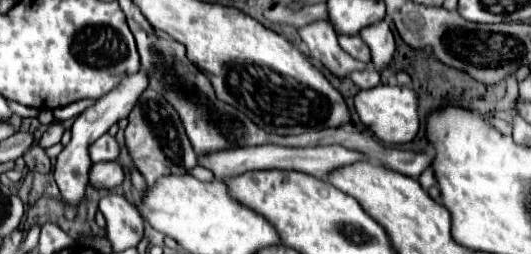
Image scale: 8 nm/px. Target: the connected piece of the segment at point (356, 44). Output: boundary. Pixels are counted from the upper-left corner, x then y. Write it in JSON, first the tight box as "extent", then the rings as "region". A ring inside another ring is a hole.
{"extent":[339,37,371,63],"region":[[[339,37],[339,45],[345,53],[349,53],[353,59],[357,61],[363,61],[363,63],[369,63],[371,61],[371,55],[369,55],[369,49],[367,45],[361,41],[361,37]]]}

